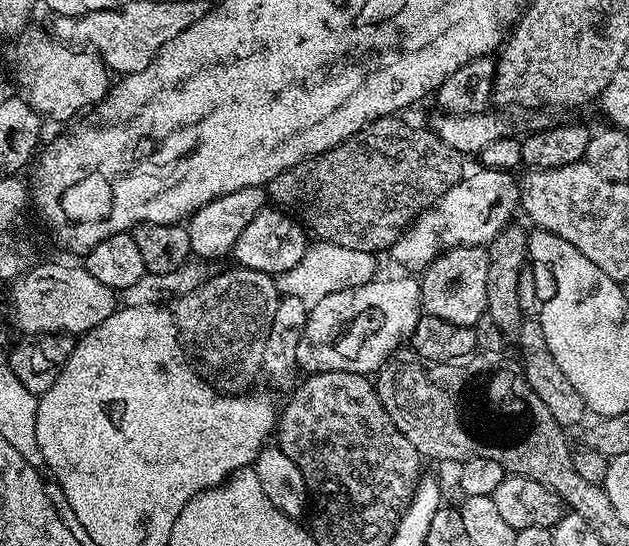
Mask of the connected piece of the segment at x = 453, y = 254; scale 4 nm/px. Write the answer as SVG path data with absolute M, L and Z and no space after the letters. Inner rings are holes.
M459 246L446 248L439 258L435 258L420 273L421 306L424 315L443 318L443 322L455 322L455 326L474 327L479 318L487 312L487 274L489 273L489 253L484 247Z

